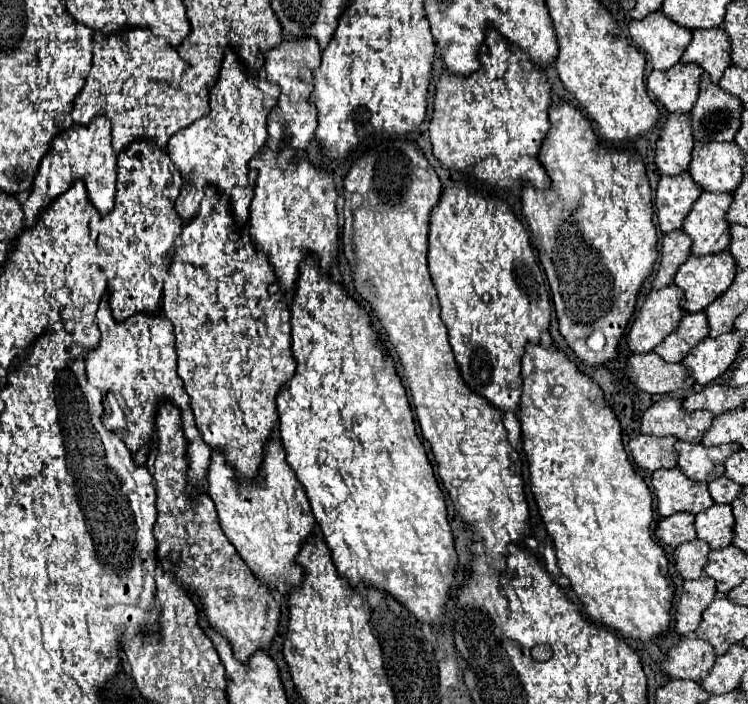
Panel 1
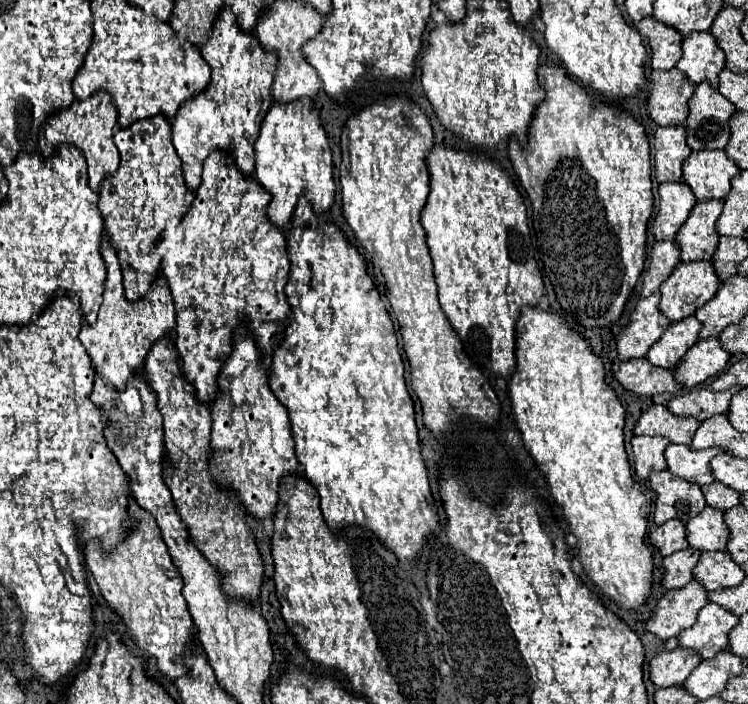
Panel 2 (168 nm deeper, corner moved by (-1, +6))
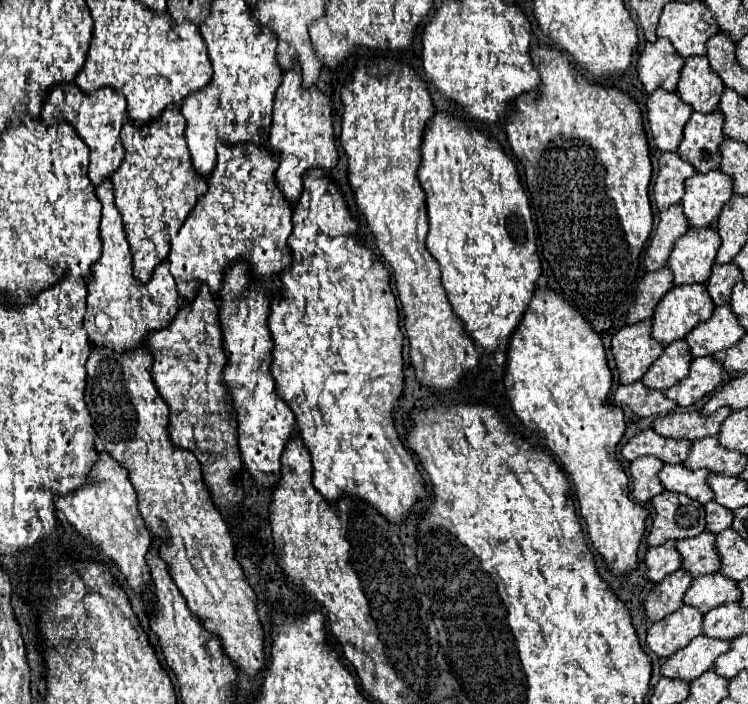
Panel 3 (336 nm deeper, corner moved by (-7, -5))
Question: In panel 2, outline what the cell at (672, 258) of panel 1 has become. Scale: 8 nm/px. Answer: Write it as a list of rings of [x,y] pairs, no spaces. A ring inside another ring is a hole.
[[[656,242],[650,254],[650,262],[648,268],[644,270],[642,276],[642,290],[640,290],[640,298],[652,296],[658,292],[660,284],[674,272],[674,268],[680,262],[680,254],[678,254],[678,246],[676,242]]]

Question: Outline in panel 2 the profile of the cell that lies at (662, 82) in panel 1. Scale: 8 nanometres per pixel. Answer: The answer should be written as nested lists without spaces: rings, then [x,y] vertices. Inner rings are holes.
[[[652,70],[648,84],[648,110],[658,126],[684,124],[688,116],[688,100],[694,94],[694,84],[678,70]]]

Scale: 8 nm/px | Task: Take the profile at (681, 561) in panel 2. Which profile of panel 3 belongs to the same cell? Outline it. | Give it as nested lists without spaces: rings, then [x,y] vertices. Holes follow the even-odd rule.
[[[678,569],[656,583],[646,599],[646,615],[650,621],[658,621],[684,605],[684,593],[692,581],[692,575],[686,569]]]

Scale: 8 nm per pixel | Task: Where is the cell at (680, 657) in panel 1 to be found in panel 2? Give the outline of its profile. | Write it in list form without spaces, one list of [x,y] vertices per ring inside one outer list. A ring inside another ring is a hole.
[[[674,648],[662,652],[650,660],[650,680],[656,688],[682,686],[692,670],[700,664],[700,656],[692,654],[686,648]]]

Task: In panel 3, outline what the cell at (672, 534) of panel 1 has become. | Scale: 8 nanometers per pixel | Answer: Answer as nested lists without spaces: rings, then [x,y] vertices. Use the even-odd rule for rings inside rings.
[[[668,541],[660,547],[650,547],[644,557],[644,563],[648,565],[648,577],[658,583],[668,573],[674,573],[682,567],[682,555],[676,549],[676,541]]]

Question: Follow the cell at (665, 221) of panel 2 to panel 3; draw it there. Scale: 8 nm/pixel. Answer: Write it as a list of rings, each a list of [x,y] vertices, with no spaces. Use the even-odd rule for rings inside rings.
[[[672,205],[660,213],[660,223],[656,227],[654,237],[650,239],[650,247],[648,247],[646,257],[644,257],[648,271],[664,267],[676,239],[682,237],[690,229],[688,219],[682,213],[684,211],[680,205]]]

